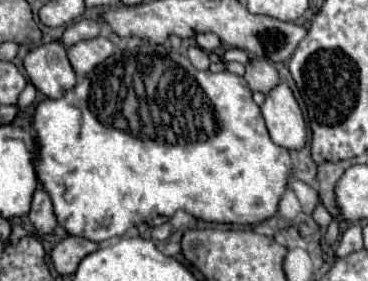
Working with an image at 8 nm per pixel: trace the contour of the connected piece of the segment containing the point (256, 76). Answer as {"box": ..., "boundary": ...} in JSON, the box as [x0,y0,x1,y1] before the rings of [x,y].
{"box":[244,59,280,95],"boundary":[[[250,59],[246,65],[244,79],[252,91],[260,91],[264,95],[280,81],[278,71],[272,63],[268,63],[268,59]]]}

